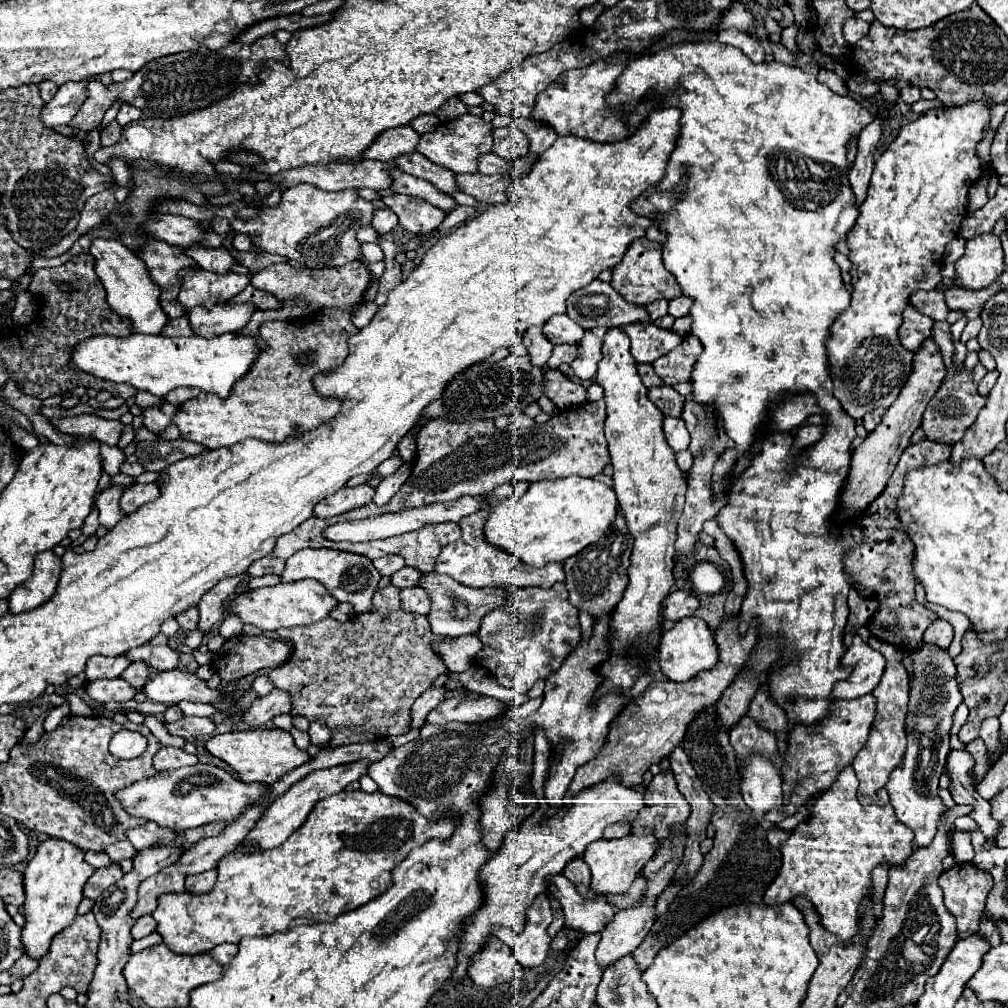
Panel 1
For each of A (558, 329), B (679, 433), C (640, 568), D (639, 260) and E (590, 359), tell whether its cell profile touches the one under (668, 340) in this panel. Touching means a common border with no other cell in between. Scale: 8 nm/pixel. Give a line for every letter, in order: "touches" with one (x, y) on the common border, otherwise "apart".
A: apart
B: apart
C: touches (629, 344)
D: apart
E: apart

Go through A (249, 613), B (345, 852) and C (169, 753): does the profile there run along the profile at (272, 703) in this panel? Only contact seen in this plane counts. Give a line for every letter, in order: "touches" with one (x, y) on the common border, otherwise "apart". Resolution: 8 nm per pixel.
A: apart
B: apart
C: apart

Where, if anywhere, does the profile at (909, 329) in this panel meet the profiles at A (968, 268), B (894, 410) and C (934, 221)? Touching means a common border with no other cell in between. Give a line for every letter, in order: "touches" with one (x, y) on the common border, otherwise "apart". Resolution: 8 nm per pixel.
A: apart
B: touches (922, 342)
C: touches (898, 332)

